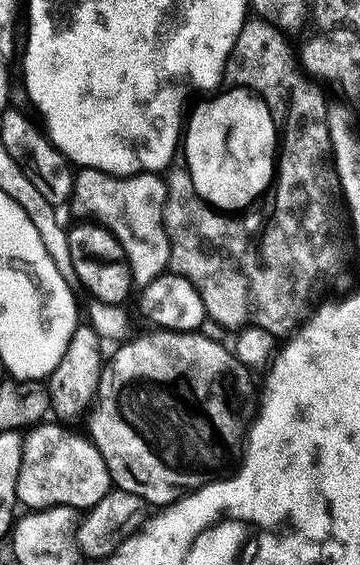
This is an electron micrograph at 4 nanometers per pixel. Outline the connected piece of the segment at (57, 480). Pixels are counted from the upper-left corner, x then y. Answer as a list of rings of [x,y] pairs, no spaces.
[[[43,421],[25,432],[20,473],[16,481],[18,503],[35,511],[42,511],[45,507],[94,507],[96,501],[112,490],[112,467],[106,461],[103,448],[85,434],[82,436],[69,431],[66,428],[69,426],[49,422]]]

